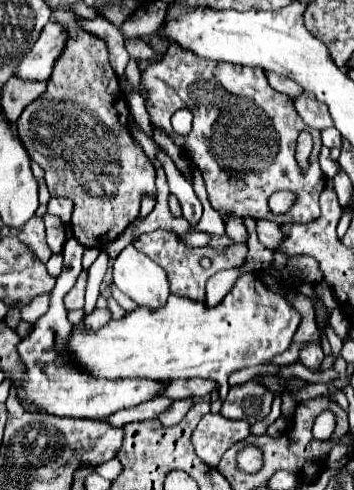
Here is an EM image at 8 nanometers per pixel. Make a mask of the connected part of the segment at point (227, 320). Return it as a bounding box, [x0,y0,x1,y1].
[67,272,299,401]

